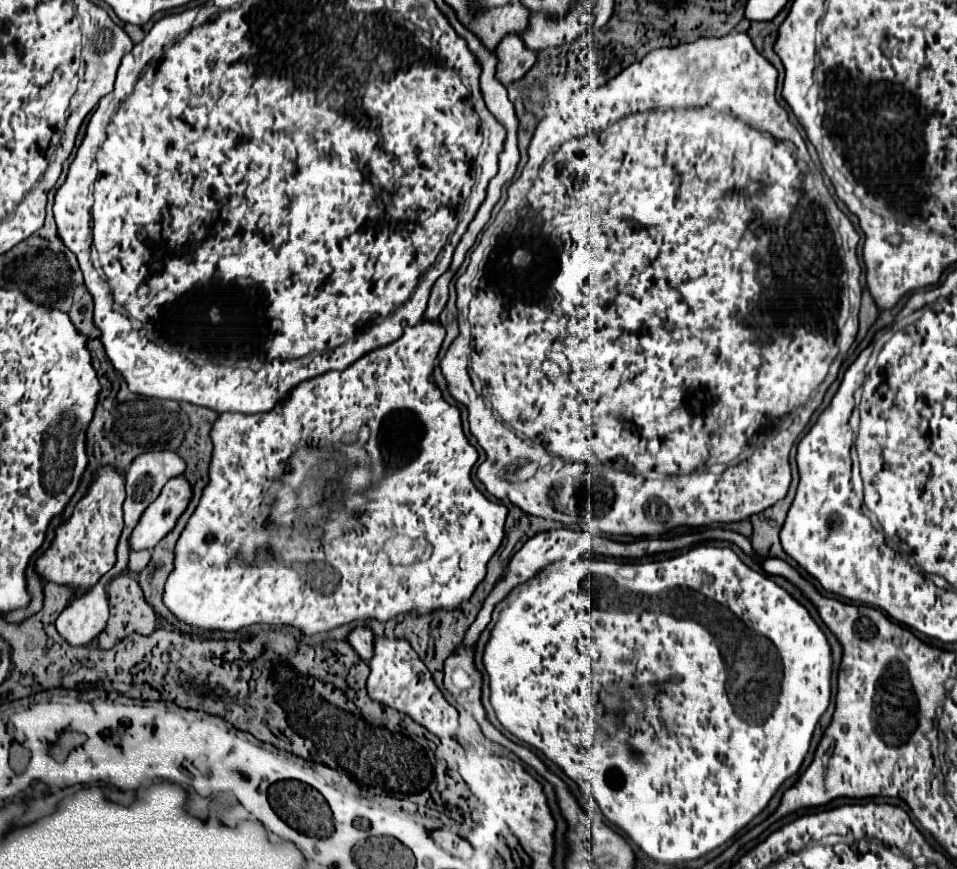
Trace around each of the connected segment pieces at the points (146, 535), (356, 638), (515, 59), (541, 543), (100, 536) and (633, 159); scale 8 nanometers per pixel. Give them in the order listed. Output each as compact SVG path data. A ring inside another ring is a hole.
M183 476L171 478L155 502L151 502L141 514L133 534L129 538L129 548L153 550L155 544L175 526L177 518L183 514L191 500L191 486Z
M355 628L349 634L349 644L353 646L353 650L357 652L357 656L363 662L369 662L373 658L373 644L375 644L375 636L369 632L369 628Z
M509 34L505 36L499 46L495 48L495 56L497 56L497 72L495 78L503 84L509 86L517 80L521 80L531 66L537 60L535 52L529 52L523 44L523 40L517 34Z
M557 528L539 532L529 542L525 542L525 546L509 562L505 574L505 596L513 586L533 578L547 564L563 558L563 534L583 534L583 532Z
M107 464L105 468L103 466L97 468L95 476L87 488L87 494L75 504L73 514L55 528L55 536L53 536L51 546L37 558L37 564L35 564L37 576L43 582L55 582L59 586L69 586L73 590L77 588L77 594L83 594L89 588L93 588L99 582L99 578L107 570L111 570L115 564L115 546L117 546L117 540L119 540L121 528L123 528L123 512L121 512L123 500L125 500L125 478L123 478L123 474L117 472L117 468L113 468L111 464Z
M731 32L731 34L729 34L729 36L721 36L721 38L699 38L699 40L695 40L695 42L691 42L691 44L679 44L679 46L675 46L675 48L659 48L659 50L657 50L657 52L651 52L651 54L649 54L649 56L645 56L645 58L643 58L643 60L641 60L641 62L637 62L637 64L631 64L631 66L629 66L629 68L625 68L625 72L621 72L621 74L619 74L619 76L615 76L615 78L613 78L613 80L609 80L609 82L606 82L606 83L605 83L605 84L597 84L597 80L592 80L592 82L591 82L591 80L590 80L590 81L589 81L589 82L588 82L588 83L590 83L590 84L589 84L589 85L586 85L586 86L585 86L585 87L582 87L582 88L581 88L581 89L580 89L580 90L578 90L578 91L577 91L577 92L575 92L575 96L573 96L573 98L571 98L571 100L569 100L569 104L567 104L567 106L565 106L565 108L563 108L563 110L559 110L559 112L555 112L555 114L551 114L551 116L547 116L547 118L543 118L543 120L541 120L541 122L539 122L539 124L537 124L537 128L535 128L535 134L533 134L533 138L531 138L531 144L529 144L529 150L527 150L527 152L529 152L529 162L527 162L527 164L525 164L525 167L524 167L524 168L523 168L523 171L522 171L522 172L521 172L521 176L519 176L519 178L517 178L517 180L515 180L515 181L513 181L513 182L512 182L512 184L511 184L511 185L510 185L510 186L509 186L509 188L508 188L508 190L507 190L507 192L508 192L508 198L507 198L507 201L506 201L506 203L505 203L505 205L504 205L504 206L503 206L503 208L502 208L502 209L501 209L501 210L500 210L500 211L510 211L510 212L511 212L511 211L517 211L517 214L515 214L515 216L511 216L511 218L509 218L509 220L507 220L507 222L505 222L505 236L499 236L499 234L497 234L497 232L495 232L495 234L493 234L493 236L491 236L491 240L487 240L487 239L483 239L483 235L482 235L482 237L481 237L481 238L480 238L480 241L479 241L479 244L478 244L478 246L477 246L477 247L476 247L476 249L475 249L475 250L474 250L474 251L473 251L473 253L472 253L472 254L471 254L471 256L470 256L470 263L469 263L469 265L468 265L468 267L467 267L467 269L466 269L466 272L465 272L465 273L464 273L464 274L463 274L463 275L462 275L462 276L460 276L460 277L459 277L459 278L458 278L458 279L457 279L457 281L456 281L456 284L455 284L455 287L456 287L456 293L457 293L457 300L456 300L456 306L457 306L457 309L458 309L458 311L459 311L459 328L461 328L461 334L459 334L459 336L457 336L457 338L455 338L455 340L453 340L453 344L451 344L451 346L449 346L449 350L447 350L447 354L445 354L445 358L443 358L443 360L441 360L441 370L443 370L443 376L445 376L445 380L447 380L447 384L449 384L449 392L451 392L451 394L453 394L453 398L455 398L455 400L459 400L459 402L461 402L461 404L465 404L465 406L467 406L467 410L469 410L469 424L471 424L471 434L473 434L473 436L475 436L475 438L477 438L477 442L479 442L479 444L481 444L481 448L483 448L483 450L485 450L485 454L487 454L487 460L485 460L485 462L483 462L483 464L481 464L481 466L479 466L479 468L477 468L477 478L479 478L479 480L481 480L481 482L483 482L483 484L485 484L485 488L487 488L487 490L489 490L489 492L491 492L491 494L493 494L493 496L495 496L495 498L499 498L499 500L503 500L503 498L509 498L509 500L511 500L511 502L513 502L513 504L515 504L515 506L519 506L519 508L521 508L521 510L523 510L523 512L527 512L527 514L533 514L533 516L541 516L541 518L551 518L551 520L557 520L557 522L563 522L563 524L575 524L575 522L579 522L579 520L593 520L593 518L597 518L597 520L599 520L599 530L601 530L601 532L605 532L605 534L631 534L631 536L651 536L651 538L655 538L655 536L661 536L661 534L665 534L665 532L669 532L669 530L673 530L673 528L677 528L677 526L707 526L707 524L715 524L715 522L739 522L739 520L745 520L745 518L749 518L749 516L753 516L753 514L757 514L757 512L763 512L763 510L767 510L767 508L769 508L769 506L773 506L773 504L775 504L775 502L779 502L779 500L781 500L781 498L785 498L785 494L787 494L787 490L789 490L789 484L791 484L791 466L789 466L789 452L791 452L791 448L793 448L793 442L795 442L795 438L797 438L797 436L799 436L799 434L801 434L801 432L803 432L803 428L805 428L805 426L807 426L807 422L809 422L809 418L811 418L811 414L813 414L813 412L815 412L815 410L817 410L817 406L819 406L819 404L821 404L821 400L823 400L823 394L825 394L825 390L827 390L827 388L829 388L829 384L831 384L831 382L833 382L833 380L836 380L836 378L837 378L837 375L838 375L838 372L839 372L839 369L840 369L840 367L841 367L841 365L842 365L842 363L843 363L843 361L844 361L844 359L845 359L845 357L846 357L846 354L847 354L847 352L848 352L848 350L849 350L849 348L850 348L850 344L849 344L849 343L847 343L847 342L846 342L846 343L843 343L843 341L842 341L842 340L841 340L841 341L840 341L840 333L839 333L839 337L837 337L837 332L839 332L839 330L841 330L841 324L845 324L845 320L847 320L847 318L849 318L849 295L850 295L850 300L851 300L851 301L852 301L852 302L855 302L855 303L856 303L856 302L860 302L860 299L861 299L861 295L862 295L862 291L863 291L863 289L862 289L862 286L861 286L861 284L860 284L860 281L859 281L859 277L860 277L860 275L861 275L861 272L862 272L862 271L861 271L861 267L860 267L860 264L859 264L859 261L858 261L858 257L857 257L857 256L856 256L856 255L857 255L857 252L856 252L856 250L857 250L857 245L858 245L858 242L859 242L859 239L860 239L860 236L859 236L859 234L858 234L858 232L857 232L857 230L855 230L855 228L853 228L853 224L851 224L851 222L849 222L849 218L847 218L847 216L845 216L845 214L844 214L844 213L843 213L843 212L842 212L842 211L841 211L841 210L840 210L840 209L839 209L839 208L838 208L838 206L837 206L837 204L836 204L836 202L835 202L835 200L834 200L834 199L833 199L833 197L832 197L832 196L831 196L831 194L829 194L829 192L828 192L828 188L827 188L827 187L826 187L826 186L825 186L825 184L824 184L824 180L823 180L823 175L822 175L822 173L821 173L821 172L820 172L820 171L819 171L819 170L818 170L818 169L817 169L817 168L816 168L816 167L815 167L815 165L814 165L814 163L813 163L813 162L812 162L812 160L811 160L811 156L810 156L810 154L809 154L809 151L808 151L808 148L807 148L807 145L806 145L806 142L805 142L805 140L804 140L804 139L803 139L803 137L802 137L802 136L801 136L801 134L799 134L799 130L797 130L797 128L795 128L795 126L793 126L793 124L791 124L791 122L789 122L789 116L787 116L787 112L785 112L785 110L783 110L783 108L781 108L781 106L779 106L779 104L777 104L777 100L775 100L775 86L777 86L777 70L775 70L775 68L773 68L773 64L771 64L771 62L769 62L769 60L767 60L767 58L763 58L763 56L761 56L761 54L759 54L759 50L757 50L757 48L755 48L755 46L753 46L753 40L751 40L751 38L749 38L749 34L747 34L747 36L745 36L745 32ZM809 246L811 246L811 270L809 270L809 266L807 266L807 264L805 264L805 254L807 254L807 252L805 252L805 250L809 250ZM484 250L485 250L485 266L483 266L483 276L481 276L481 280L479 280L479 288L477 288L477 294L475 294L475 296L473 296L473 291L472 291L472 289L471 289L471 284L472 284L472 282L473 282L473 280L474 280L474 278L475 278L475 277L476 277L476 275L477 275L477 272L478 272L478 269L479 269L479 264L480 264L480 262L481 262L481 260L482 260L482 259L483 259L483 254L484 254ZM469 352L471 352L471 366L473 366L473 370L475 370L475 372L477 372L477 376L479 376L479 378L481 378L481 382L483 382L483 396L485 396L485 398L487 398L487 400L485 400L485 398L483 398L483 396L481 396L481 394L479 394L479 392L477 392L477 390L475 390L475 386L473 386L473 380L471 380L471 376L469 376L469 362L467 362L467 358L469 358Z

